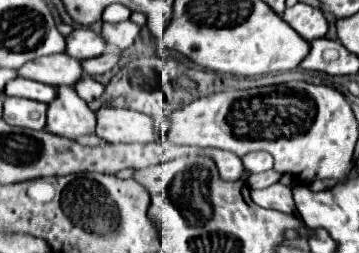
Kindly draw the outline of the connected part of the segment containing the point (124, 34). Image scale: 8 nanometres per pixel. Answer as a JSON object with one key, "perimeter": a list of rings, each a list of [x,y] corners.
{"perimeter":[[[124,20],[124,22],[118,22],[118,24],[102,24],[102,32],[100,36],[104,38],[106,44],[110,46],[116,46],[120,50],[126,50],[138,36],[140,28],[132,22],[132,20]]]}

